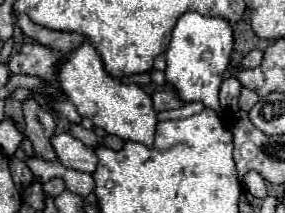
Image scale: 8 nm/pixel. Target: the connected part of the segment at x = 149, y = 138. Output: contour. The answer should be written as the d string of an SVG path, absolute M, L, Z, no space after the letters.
M84 42L78 50L72 50L68 54L68 60L60 66L60 88L64 96L76 106L80 116L90 118L108 134L152 146L158 120L154 106L150 104L150 96L136 84L120 84L110 78L90 42Z

